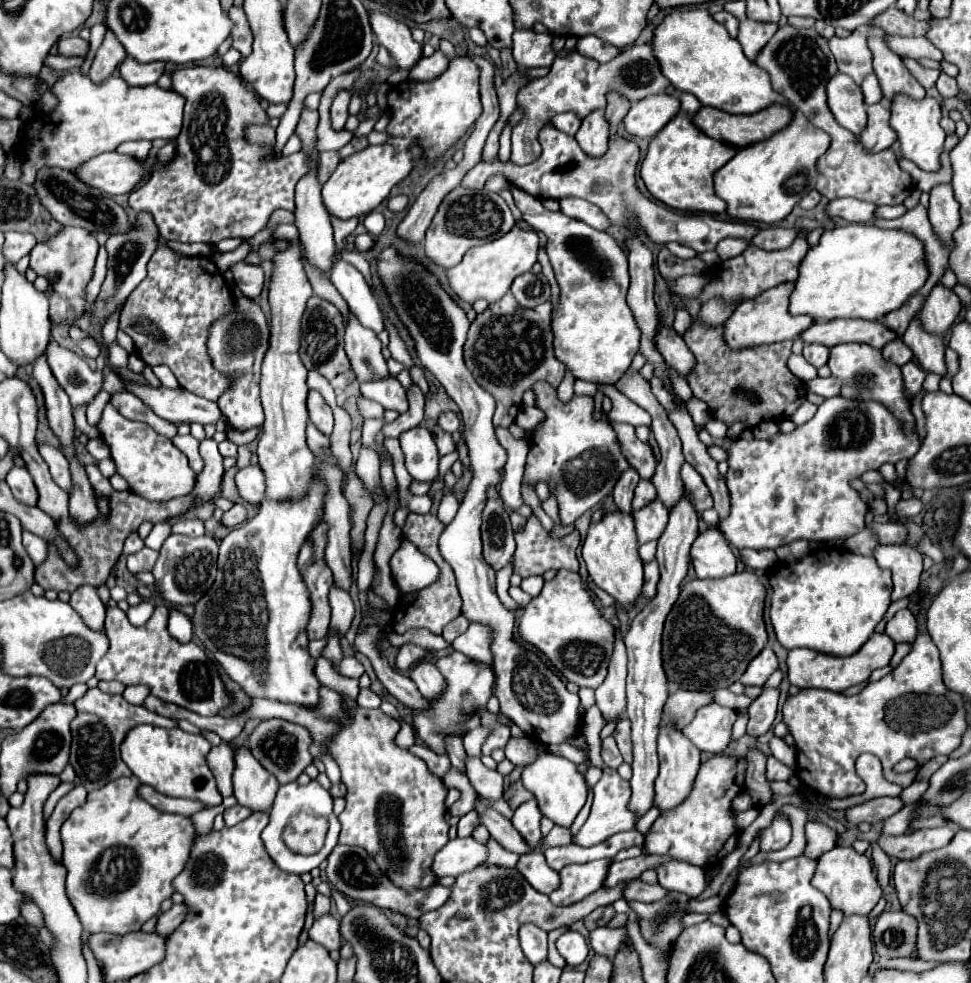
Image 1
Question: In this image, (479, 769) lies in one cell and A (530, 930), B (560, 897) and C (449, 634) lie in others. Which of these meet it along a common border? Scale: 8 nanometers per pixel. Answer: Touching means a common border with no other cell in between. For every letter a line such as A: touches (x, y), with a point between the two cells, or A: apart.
A: apart
B: apart
C: apart

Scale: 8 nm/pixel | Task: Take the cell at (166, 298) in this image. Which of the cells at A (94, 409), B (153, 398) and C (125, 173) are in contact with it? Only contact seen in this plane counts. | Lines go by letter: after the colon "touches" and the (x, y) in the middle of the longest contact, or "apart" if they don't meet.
A: apart
B: touches (197, 395)
C: apart

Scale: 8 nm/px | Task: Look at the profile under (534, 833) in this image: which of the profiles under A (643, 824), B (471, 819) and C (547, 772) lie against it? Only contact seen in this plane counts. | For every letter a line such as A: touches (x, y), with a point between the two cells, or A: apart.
A: apart
B: apart
C: touches (538, 807)

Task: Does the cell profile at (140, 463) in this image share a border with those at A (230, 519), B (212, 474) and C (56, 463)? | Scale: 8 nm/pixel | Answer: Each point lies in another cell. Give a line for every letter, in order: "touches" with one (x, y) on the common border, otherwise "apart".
A: apart
B: touches (194, 485)
C: apart

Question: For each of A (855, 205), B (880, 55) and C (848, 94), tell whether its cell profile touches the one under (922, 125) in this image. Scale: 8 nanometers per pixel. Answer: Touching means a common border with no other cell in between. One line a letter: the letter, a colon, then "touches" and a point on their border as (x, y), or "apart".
A: apart
B: touches (908, 96)
C: apart

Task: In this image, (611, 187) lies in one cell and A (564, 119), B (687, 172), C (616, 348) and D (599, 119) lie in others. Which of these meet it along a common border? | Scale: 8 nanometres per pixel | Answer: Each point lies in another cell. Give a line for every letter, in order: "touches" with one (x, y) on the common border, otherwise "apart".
A: touches (560, 129)
B: touches (697, 213)
C: touches (591, 203)
D: touches (588, 153)

